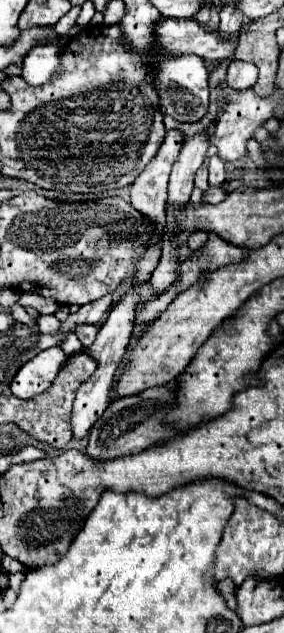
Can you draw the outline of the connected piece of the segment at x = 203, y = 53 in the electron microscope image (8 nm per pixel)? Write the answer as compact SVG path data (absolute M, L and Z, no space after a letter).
M164 19L164 21L160 21L156 25L156 39L160 39L160 51L168 51L168 55L186 55L186 53L192 53L192 55L202 57L208 63L226 59L236 49L234 41L220 39L218 31L206 31L194 19Z

